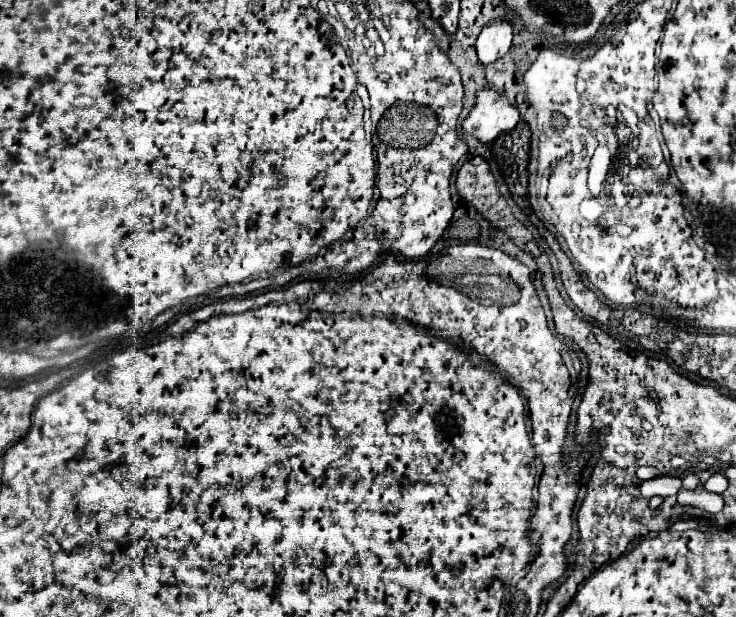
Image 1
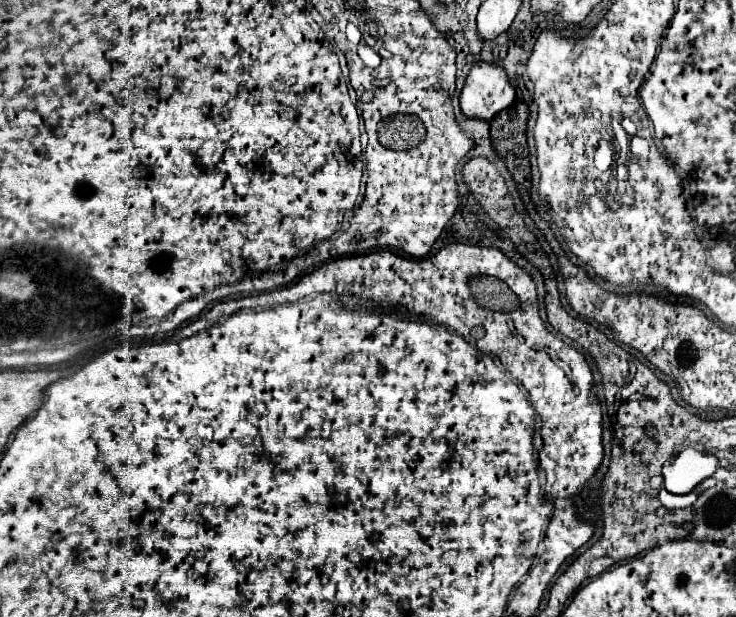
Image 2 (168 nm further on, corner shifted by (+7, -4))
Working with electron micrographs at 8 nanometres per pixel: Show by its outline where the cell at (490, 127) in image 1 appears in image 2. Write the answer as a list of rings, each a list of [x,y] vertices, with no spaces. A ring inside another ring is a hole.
[[[487,63],[473,65],[461,91],[461,111],[467,119],[491,121],[497,113],[511,107],[513,101],[515,89],[501,67]]]

